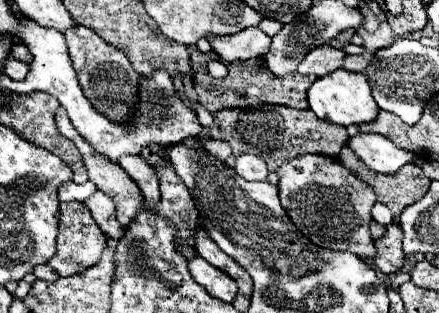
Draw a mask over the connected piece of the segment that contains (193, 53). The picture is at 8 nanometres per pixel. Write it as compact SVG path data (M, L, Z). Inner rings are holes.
M196 46L188 48L190 60L192 60L192 70L194 70L194 88L198 94L198 100L202 106L206 106L212 114L222 110L222 108L248 108L248 106L260 106L260 104L282 104L298 110L308 108L306 92L316 80L314 76L302 76L302 74L290 74L284 78L272 76L266 62L262 58L258 60L248 60L248 62L230 62L228 66L228 76L222 80L216 80L208 74L208 62L218 60L214 52L200 52Z

